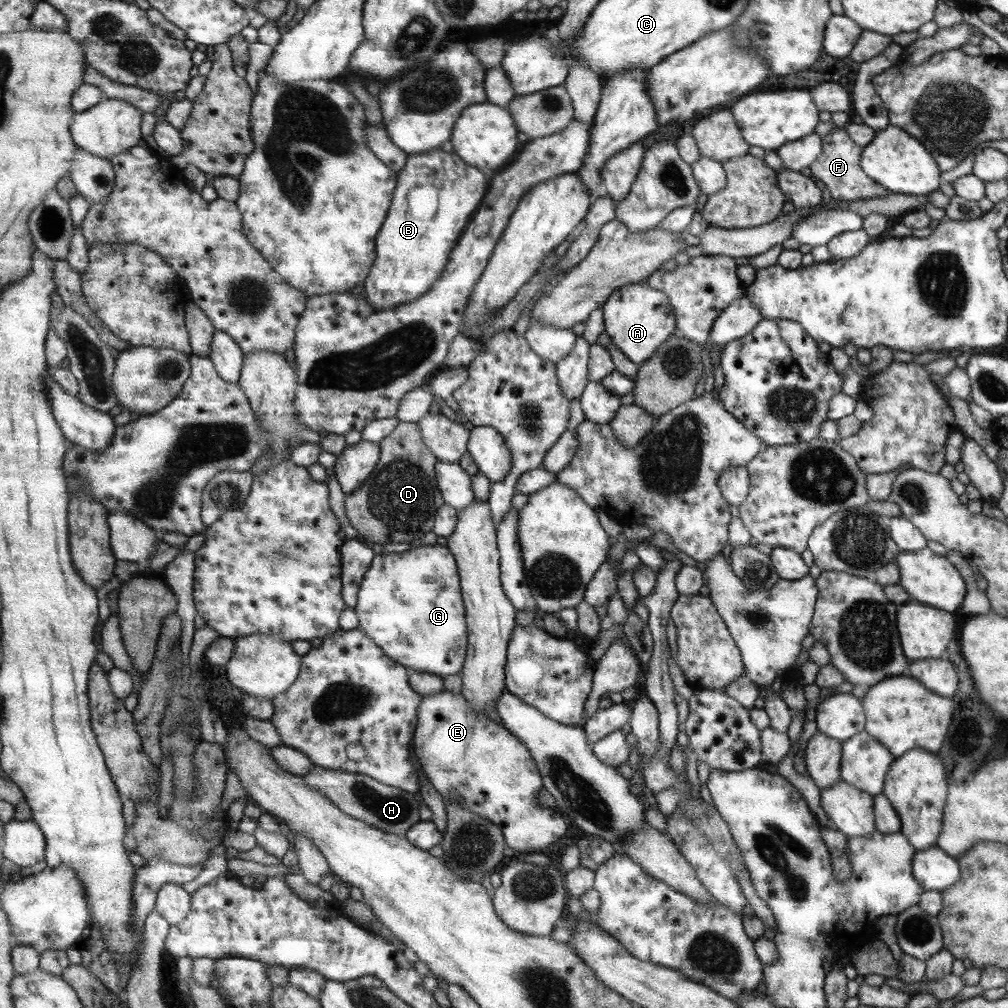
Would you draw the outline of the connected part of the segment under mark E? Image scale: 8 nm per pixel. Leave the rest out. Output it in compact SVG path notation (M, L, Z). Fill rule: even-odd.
M443 690L421 697L413 746L423 774L442 799L499 826L509 848L541 852L563 836L567 826L561 812L533 806L533 790L537 794L544 782L527 747L501 723L473 713L461 694Z

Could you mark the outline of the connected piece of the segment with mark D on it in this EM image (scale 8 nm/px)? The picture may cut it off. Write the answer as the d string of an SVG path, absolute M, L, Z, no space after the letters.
M398 421L393 430L377 445L380 446L380 458L376 462L376 468L369 473L359 488L344 496L345 515L351 527L365 538L368 544L382 546L392 543L409 544L433 529L437 509L444 504L435 480L434 468L438 460L425 446L417 422Z

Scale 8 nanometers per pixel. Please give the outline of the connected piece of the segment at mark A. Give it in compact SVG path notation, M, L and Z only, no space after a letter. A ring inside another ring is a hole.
M644 281L613 290L608 300L601 306L601 310L602 324L612 345L618 348L627 360L635 364L647 361L669 336L676 334L676 315L673 314L669 298Z

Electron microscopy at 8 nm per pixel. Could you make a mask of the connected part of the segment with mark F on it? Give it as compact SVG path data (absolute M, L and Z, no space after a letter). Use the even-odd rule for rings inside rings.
M833 128L822 138L821 154L808 168L811 171L811 178L823 182L833 201L857 201L889 193L861 171L861 151L862 147L857 146L843 128Z

